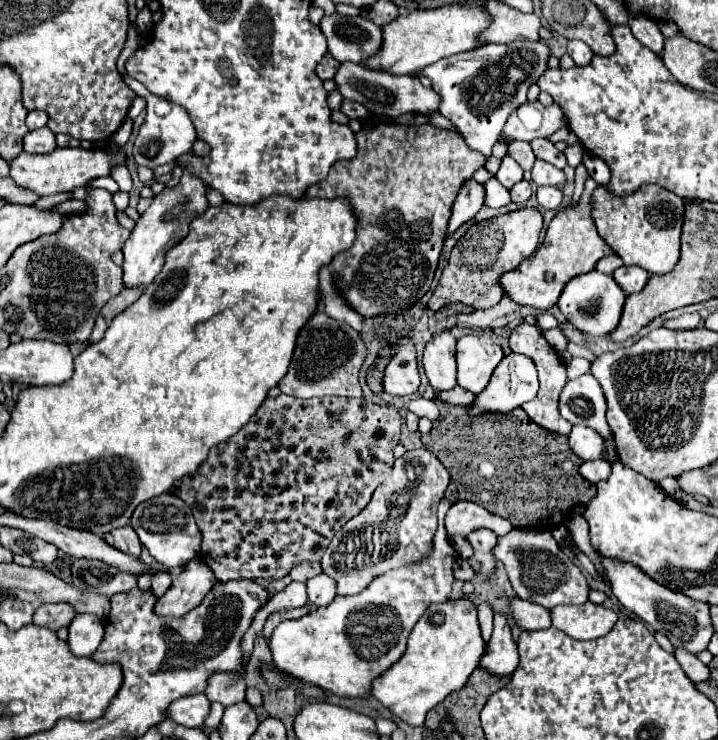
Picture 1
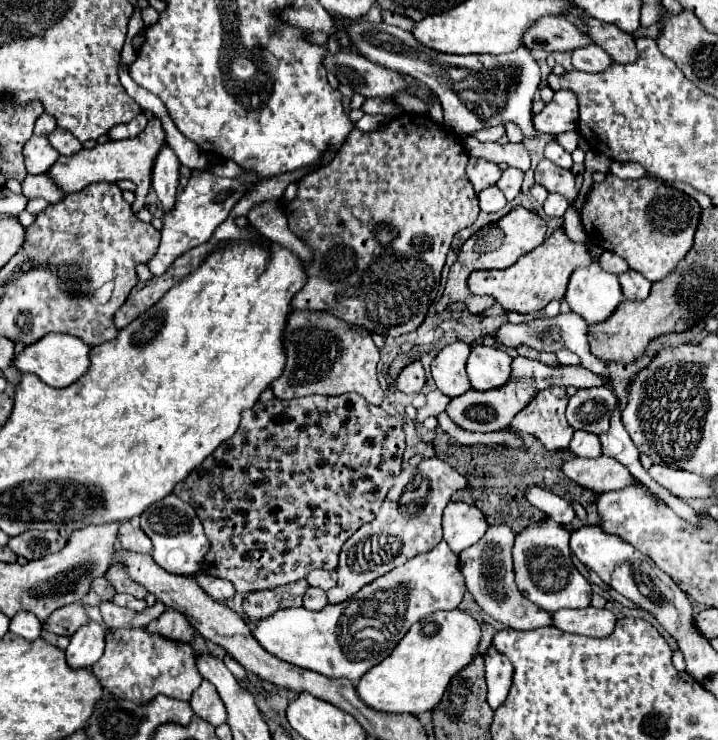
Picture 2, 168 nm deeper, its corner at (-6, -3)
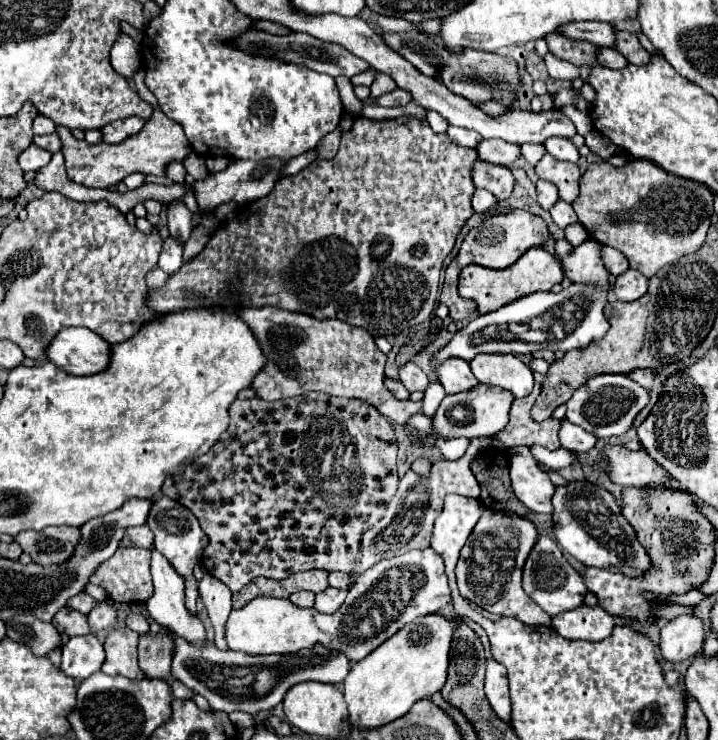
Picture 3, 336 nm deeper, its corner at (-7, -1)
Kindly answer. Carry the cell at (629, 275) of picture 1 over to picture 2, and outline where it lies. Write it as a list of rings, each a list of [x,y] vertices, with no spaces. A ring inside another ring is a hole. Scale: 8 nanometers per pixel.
[[[626,270],[624,274],[618,276],[618,280],[620,280],[622,294],[626,300],[644,300],[652,288],[652,282],[648,282],[636,270]]]

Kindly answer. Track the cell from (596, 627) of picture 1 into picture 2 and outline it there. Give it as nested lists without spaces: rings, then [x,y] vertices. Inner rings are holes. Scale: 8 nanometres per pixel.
[[[588,606],[584,610],[558,610],[552,614],[552,622],[568,634],[606,638],[614,632],[616,616],[606,608]]]

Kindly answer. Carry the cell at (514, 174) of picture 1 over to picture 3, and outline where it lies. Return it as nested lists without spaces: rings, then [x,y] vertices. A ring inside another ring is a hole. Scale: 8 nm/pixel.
[[[479,160],[475,162],[473,182],[475,182],[475,188],[485,188],[485,190],[493,192],[499,202],[507,200],[515,186],[515,180],[513,180],[513,174],[509,168],[489,166],[487,162],[479,162]]]

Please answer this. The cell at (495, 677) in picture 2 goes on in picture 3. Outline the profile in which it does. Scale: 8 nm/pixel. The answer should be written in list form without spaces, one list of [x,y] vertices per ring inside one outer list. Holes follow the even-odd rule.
[[[495,660],[487,662],[487,674],[485,674],[485,694],[491,704],[491,708],[497,712],[497,716],[505,722],[509,722],[511,714],[511,700],[509,700],[509,678],[507,668]]]

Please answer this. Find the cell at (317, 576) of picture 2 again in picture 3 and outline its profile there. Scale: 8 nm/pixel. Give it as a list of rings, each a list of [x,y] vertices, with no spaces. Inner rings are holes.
[[[329,572],[329,586],[333,586],[333,588],[343,588],[343,590],[347,590],[349,588],[349,584],[351,584],[351,580],[349,580],[349,576],[347,574],[343,574],[343,572]]]

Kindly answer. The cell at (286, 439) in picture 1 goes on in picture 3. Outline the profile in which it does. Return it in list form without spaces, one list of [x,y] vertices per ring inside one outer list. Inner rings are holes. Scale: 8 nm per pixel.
[[[311,392],[303,394],[297,398],[287,398],[287,400],[277,400],[277,402],[265,402],[261,398],[253,400],[235,400],[231,404],[231,426],[227,428],[227,434],[215,442],[215,446],[203,454],[201,458],[195,458],[191,466],[183,474],[177,474],[175,478],[167,478],[163,484],[163,494],[169,498],[175,498],[177,502],[183,502],[197,518],[199,524],[203,526],[203,532],[209,536],[209,546],[201,558],[201,564],[205,572],[211,576],[219,578],[223,584],[227,584],[233,592],[239,592],[245,588],[251,580],[263,576],[263,578],[273,578],[273,580],[283,580],[295,572],[305,572],[305,570],[339,570],[351,574],[351,566],[355,564],[355,558],[359,556],[359,538],[363,530],[367,530],[371,524],[379,522],[383,518],[387,502],[395,496],[397,490],[397,436],[387,418],[375,410],[365,400],[357,398],[331,398],[323,392]]]

